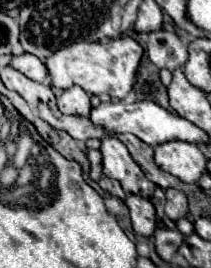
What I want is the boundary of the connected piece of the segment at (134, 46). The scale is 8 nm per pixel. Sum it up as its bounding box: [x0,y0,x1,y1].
[44,38,142,100]

